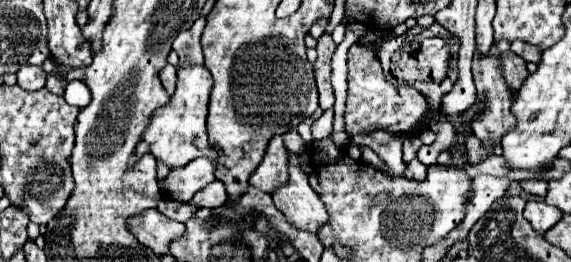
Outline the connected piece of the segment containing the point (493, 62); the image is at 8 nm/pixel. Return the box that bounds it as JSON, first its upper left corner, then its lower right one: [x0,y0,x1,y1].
[471,46,515,154]

